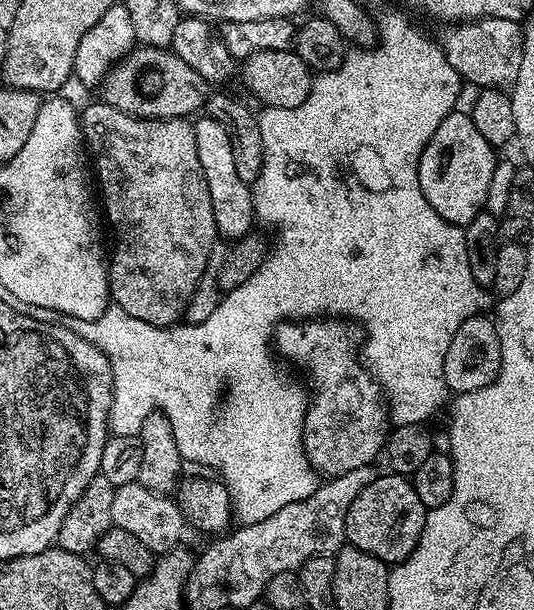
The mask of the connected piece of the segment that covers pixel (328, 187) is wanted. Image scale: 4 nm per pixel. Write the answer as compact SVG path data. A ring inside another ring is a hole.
M388 16L384 21L379 21L378 43L375 46L364 46L352 51L345 55L338 68L319 73L313 79L310 94L306 94L306 102L302 102L302 106L265 107L264 113L259 113L264 161L256 183L251 185L252 201L256 207L257 221L261 225L269 224L276 231L276 241L271 241L267 255L257 272L237 289L225 291L218 306L214 306L214 314L210 314L206 322L180 322L167 328L159 328L146 322L144 334L130 340L130 352L126 353L128 365L112 368L112 382L115 387L128 387L136 396L148 396L157 403L157 409L167 416L170 426L176 429L176 445L185 461L193 460L204 468L217 468L220 471L219 479L228 487L228 492L232 496L232 511L241 525L257 524L270 518L270 514L278 514L278 510L282 510L282 506L290 502L302 502L302 498L314 494L314 490L322 483L321 477L304 453L304 419L310 399L309 393L303 383L295 384L286 373L280 372L279 366L276 365L277 357L274 355L272 343L278 325L282 322L299 322L313 318L347 318L355 322L366 333L366 339L362 344L362 360L386 393L391 423L424 424L443 406L444 399L446 404L450 396L444 377L444 363L446 350L450 350L450 338L454 338L458 326L462 326L466 318L489 311L489 289L481 287L470 274L465 229L461 225L446 222L446 218L442 218L442 214L438 214L438 210L434 210L434 206L426 202L426 194L422 194L422 186L418 182L418 162L426 142L430 142L442 118L446 118L457 107L456 99L459 98L462 87L460 75L454 70L454 66L450 66L443 47L437 41L435 44L430 37L423 36L410 21L403 20L400 16Z

